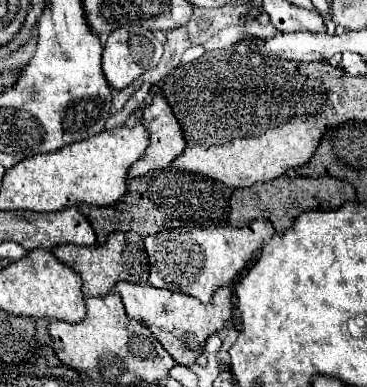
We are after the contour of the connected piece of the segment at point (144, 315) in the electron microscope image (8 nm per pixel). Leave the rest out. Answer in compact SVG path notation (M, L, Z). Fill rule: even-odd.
M119 281L115 285L115 291L121 295L127 315L135 321L145 323L149 327L149 331L155 335L155 339L161 341L161 345L167 349L167 353L179 365L193 365L195 359L205 349L205 339L209 335L221 331L233 319L231 291L227 287L217 289L211 303L207 303L207 305L203 305L201 301L197 301L185 293L155 289L147 283L145 285L133 285L127 281Z

